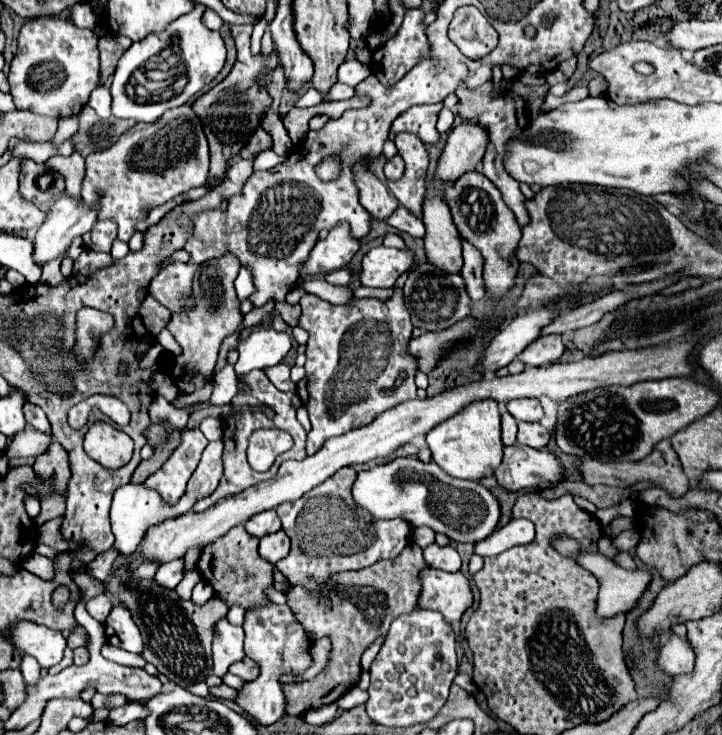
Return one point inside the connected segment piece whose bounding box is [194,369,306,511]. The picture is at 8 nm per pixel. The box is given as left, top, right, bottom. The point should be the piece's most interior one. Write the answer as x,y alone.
238,475

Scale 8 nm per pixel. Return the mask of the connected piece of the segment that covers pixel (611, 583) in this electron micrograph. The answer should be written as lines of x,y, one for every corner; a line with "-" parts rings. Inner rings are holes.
558,537
554,541
554,547
562,555
574,555
576,561
584,569
592,571
598,577
598,581
600,581
600,595
598,595
598,611
596,613
600,613
600,617
610,617
610,615
616,615
620,611
630,611
636,605
636,601
640,599
640,595
644,593
646,585
650,583
650,573
648,571
640,571
640,569
626,571
626,569
620,569
618,565
612,563
610,557
604,557
602,553
578,553
578,545
574,541
570,541
570,537

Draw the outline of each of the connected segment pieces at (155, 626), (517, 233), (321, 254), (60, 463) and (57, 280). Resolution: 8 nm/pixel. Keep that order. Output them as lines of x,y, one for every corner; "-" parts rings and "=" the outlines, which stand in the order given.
124,567
116,571
106,583
106,589
128,609
132,609
134,621
140,627
144,651
142,659
156,665
160,673
164,673
170,681
180,683
180,687
188,687
204,681
212,673
212,637
216,623
226,617
228,607
222,601
212,597
206,605
196,607
192,601
180,601
180,597
170,589
160,589
154,581
134,583
130,573
=
468,171
460,179
444,185
444,203
450,207
454,225
462,239
472,243
484,257
484,291
492,301
500,301
512,291
520,261
516,259
516,245
522,237
522,229
512,209
500,197
500,191
484,173
=
338,225
332,229
324,241
318,241
310,251
308,259
300,265
298,285
306,281
306,277
326,275
330,271
346,267
352,255
358,251
358,239
350,235
348,225
=
52,441
48,451
36,457
36,463
32,465
34,471
40,477
56,477
56,483
60,485
58,493
66,493
66,483
70,479
70,467
68,467
68,453
58,445
58,441
=
50,261
48,265
44,265
44,271
42,271
42,277
40,277
42,283
50,283
50,285
60,285
66,281
66,277
62,277
60,273
60,261

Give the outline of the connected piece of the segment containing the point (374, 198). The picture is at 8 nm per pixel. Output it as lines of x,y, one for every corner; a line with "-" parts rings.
356,165
354,169
356,173
356,183
360,189
360,203
362,207
376,219
376,221
384,221
388,219
394,209
400,205
398,199
394,195
388,193
386,185
382,185
372,173
370,169
366,169
364,165

